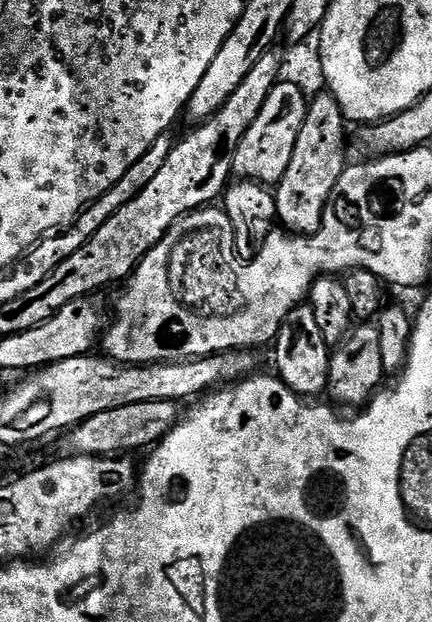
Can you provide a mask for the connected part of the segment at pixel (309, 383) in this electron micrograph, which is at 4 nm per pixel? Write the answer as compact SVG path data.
M311 303L299 304L282 322L274 341L276 348L275 375L279 376L287 388L305 398L316 398L319 392L323 393L328 387L328 375L330 374L330 344L329 337L318 326L318 318L314 318L314 310Z

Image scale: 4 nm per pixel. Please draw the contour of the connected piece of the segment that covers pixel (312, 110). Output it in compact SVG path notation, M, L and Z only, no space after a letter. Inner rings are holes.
M327 90L321 92L321 96L311 97L306 122L302 122L298 142L294 142L294 155L290 158L290 166L286 166L286 174L282 174L280 183L274 188L276 220L284 223L281 225L287 231L307 237L315 234L322 226L322 214L326 210L326 202L334 186L338 186L338 178L342 178L346 167L344 115L331 92Z

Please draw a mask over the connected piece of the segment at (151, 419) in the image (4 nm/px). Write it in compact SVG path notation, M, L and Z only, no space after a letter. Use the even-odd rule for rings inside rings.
M177 401L134 402L130 406L118 406L118 410L102 410L94 418L86 418L67 433L68 449L73 456L115 456L132 454L139 448L151 449L163 440L178 419Z

